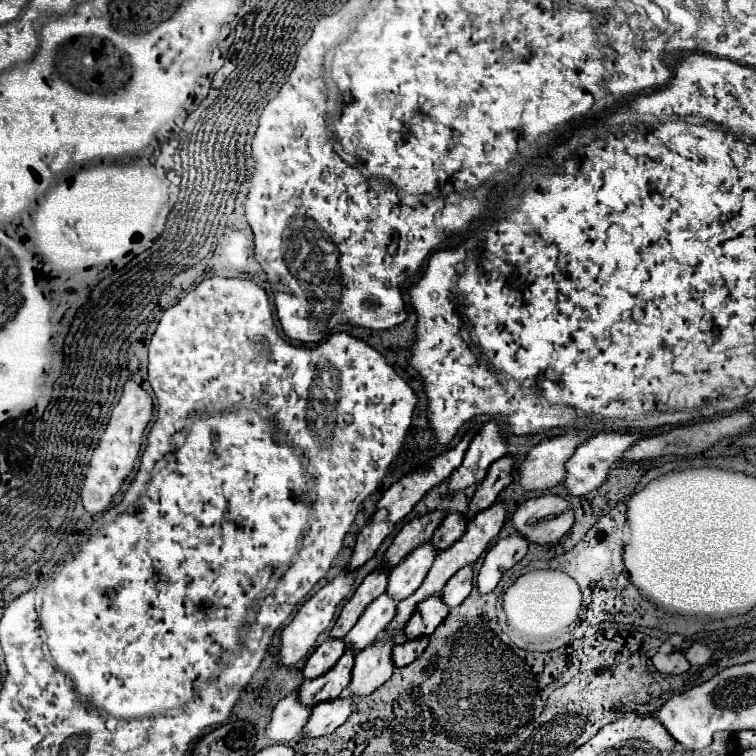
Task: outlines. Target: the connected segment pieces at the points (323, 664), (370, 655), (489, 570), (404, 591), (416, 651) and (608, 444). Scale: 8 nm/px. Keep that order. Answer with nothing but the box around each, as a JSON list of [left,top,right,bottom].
[[303,640,345,678],[345,638,395,698],[475,534,527,594],[385,542,437,602],[393,638,429,668],[565,434,643,496]]

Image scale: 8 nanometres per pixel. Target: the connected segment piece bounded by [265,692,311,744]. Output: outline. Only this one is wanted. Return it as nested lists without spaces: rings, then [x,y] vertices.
[[[291,692],[273,708],[271,720],[265,726],[267,738],[273,744],[285,744],[289,740],[297,740],[299,726],[307,722],[307,714],[311,714],[311,710],[307,710],[305,706],[299,706],[299,702],[295,702],[295,692]]]

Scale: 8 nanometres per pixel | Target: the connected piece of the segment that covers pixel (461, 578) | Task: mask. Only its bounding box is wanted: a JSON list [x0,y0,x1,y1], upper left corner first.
[441,566,473,608]

